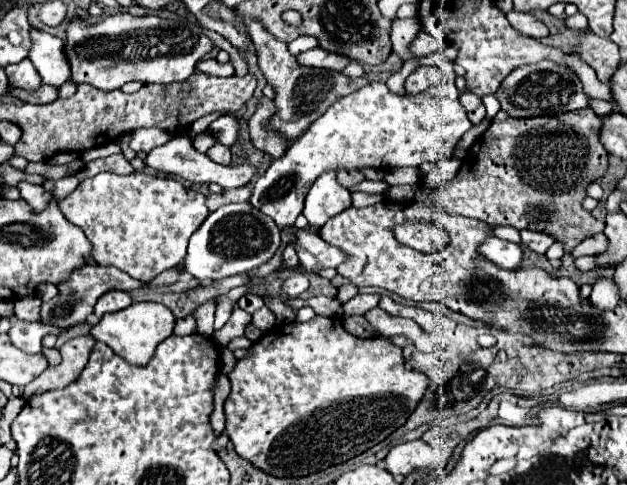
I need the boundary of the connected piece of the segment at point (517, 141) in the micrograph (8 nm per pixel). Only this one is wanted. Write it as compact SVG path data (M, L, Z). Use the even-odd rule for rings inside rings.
M578 110L554 116L536 118L510 118L506 112L498 112L490 128L470 146L462 168L456 178L440 186L434 192L434 202L446 208L450 214L462 214L490 222L492 226L514 226L518 230L544 230L556 240L564 242L566 252L572 252L582 240L604 232L604 222L598 222L588 210L584 210L582 200L586 198L586 188L598 180L608 170L608 152L598 142L600 118L594 110Z

